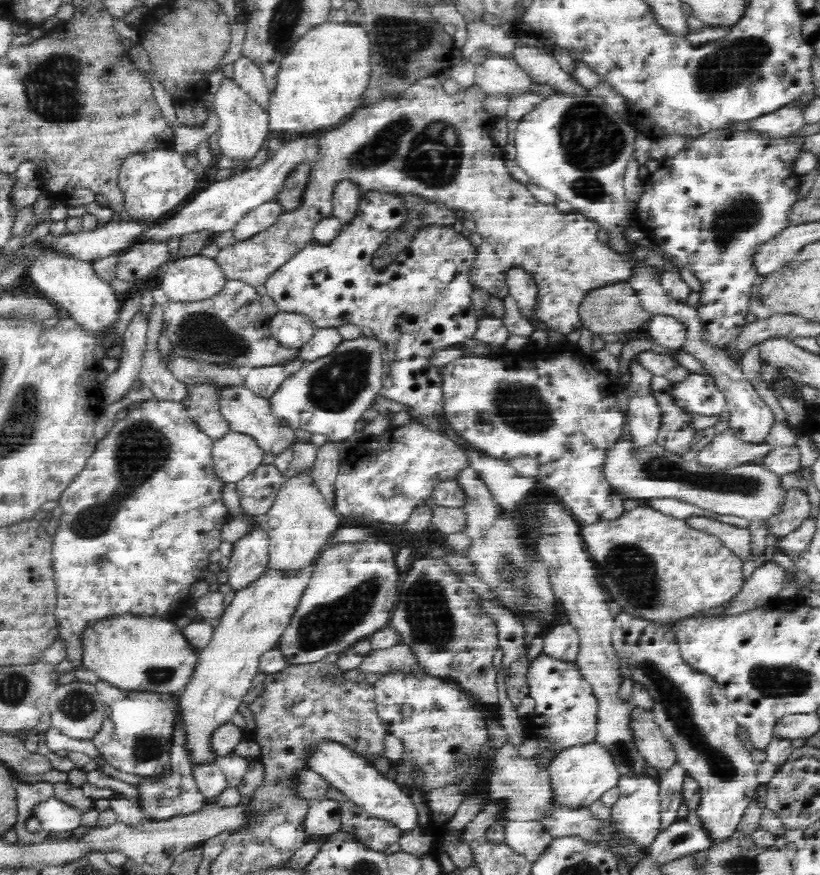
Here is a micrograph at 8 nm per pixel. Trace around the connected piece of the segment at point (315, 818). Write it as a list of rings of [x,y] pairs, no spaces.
[[[324,798],[309,803],[304,822],[305,843],[318,837],[326,838],[340,830],[343,830],[340,802]]]

